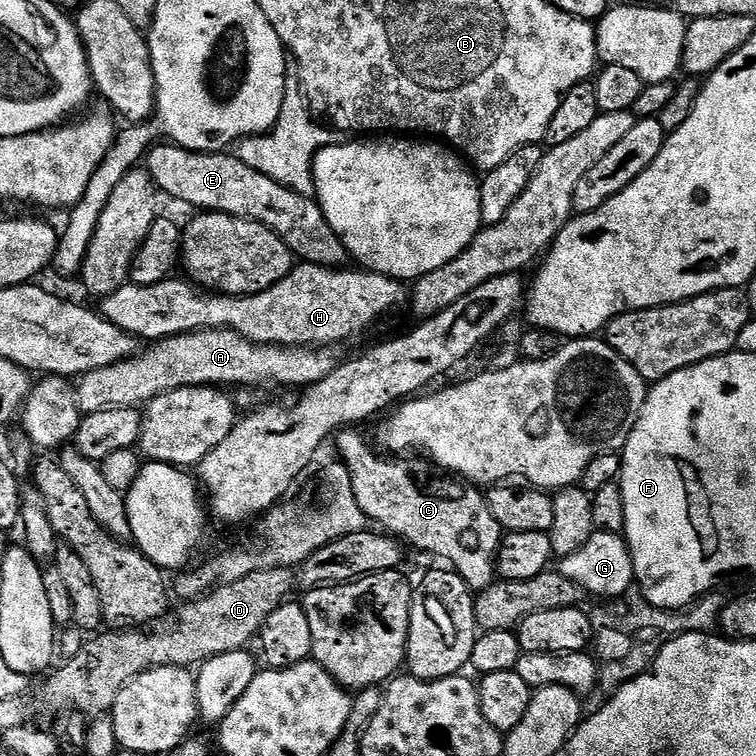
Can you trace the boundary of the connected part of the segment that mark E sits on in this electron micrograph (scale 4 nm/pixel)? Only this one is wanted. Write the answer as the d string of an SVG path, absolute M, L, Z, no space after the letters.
M157 142L146 155L146 171L155 182L157 189L164 192L172 200L180 204L193 204L200 212L225 212L231 216L242 216L245 220L253 220L278 234L282 242L292 251L297 261L305 264L317 264L327 268L343 268L350 257L346 246L334 234L330 222L326 222L326 214L320 209L320 201L298 194L278 182L274 178L266 178L266 174L258 174L251 166L246 166L235 154L222 152L188 152L171 142Z

